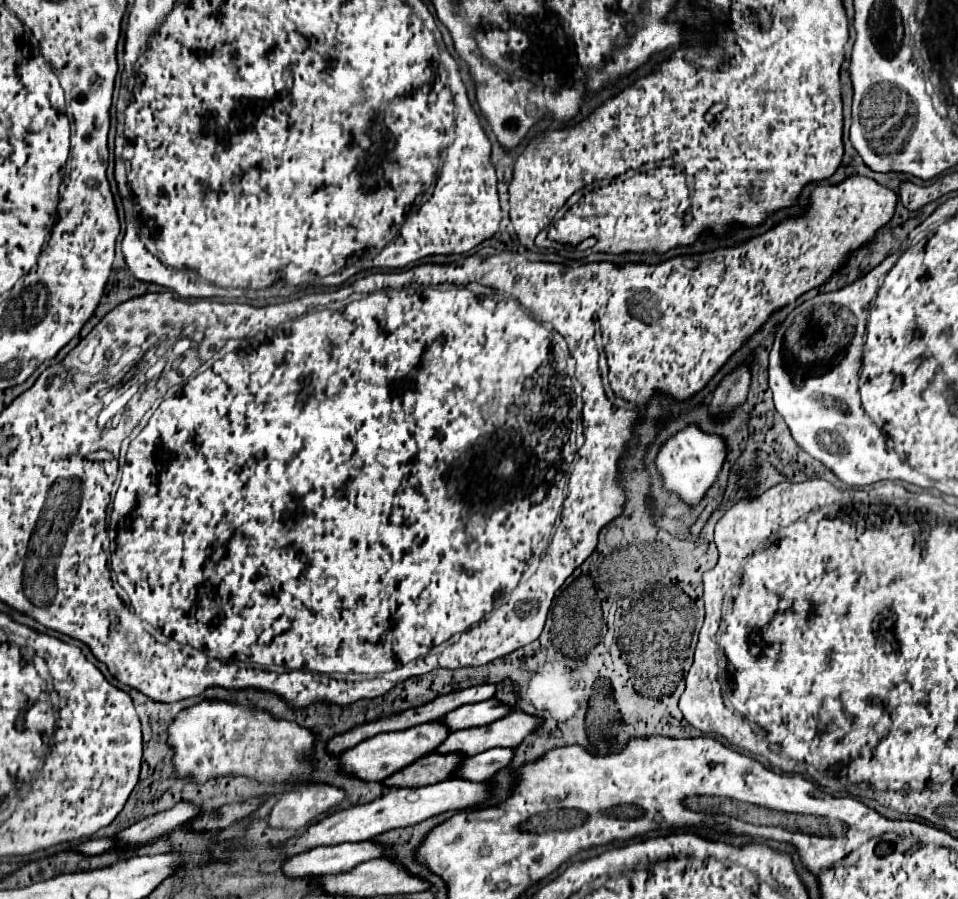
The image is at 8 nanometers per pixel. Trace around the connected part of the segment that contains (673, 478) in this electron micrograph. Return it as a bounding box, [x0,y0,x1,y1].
[657,425,727,505]

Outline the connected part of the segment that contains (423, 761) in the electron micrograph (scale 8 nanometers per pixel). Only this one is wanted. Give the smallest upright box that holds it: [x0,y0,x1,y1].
[383,753,463,787]

